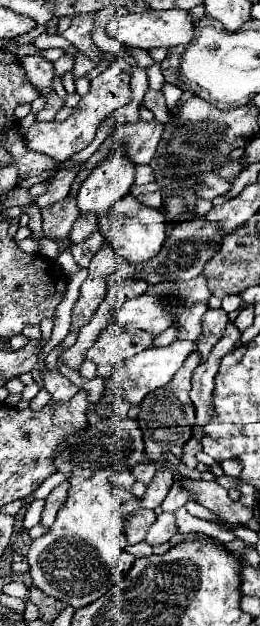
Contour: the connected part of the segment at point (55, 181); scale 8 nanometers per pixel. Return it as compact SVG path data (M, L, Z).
M58 169L58 173L56 173L56 175L52 177L52 181L50 181L50 189L48 189L44 195L36 197L36 205L38 205L40 209L46 209L46 207L58 203L60 199L64 199L64 197L68 195L68 191L70 191L70 185L72 185L74 177L76 177L76 171Z

